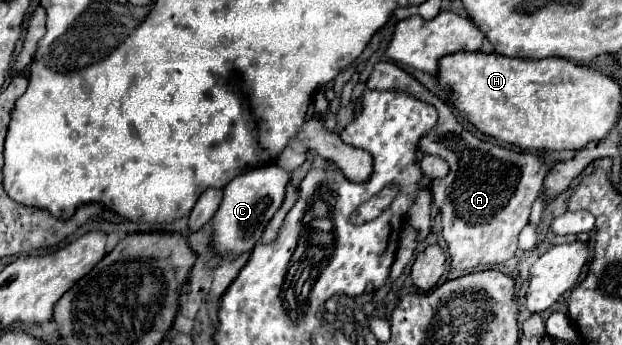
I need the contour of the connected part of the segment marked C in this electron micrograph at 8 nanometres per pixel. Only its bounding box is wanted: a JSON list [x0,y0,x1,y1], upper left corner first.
[214,164,290,256]

